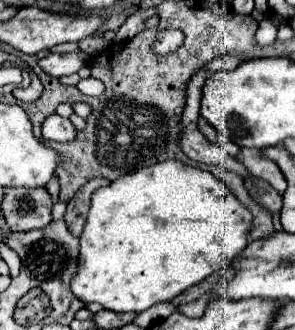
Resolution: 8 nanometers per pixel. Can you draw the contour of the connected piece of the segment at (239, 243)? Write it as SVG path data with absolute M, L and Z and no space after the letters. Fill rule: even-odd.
M164 161L164 163L154 163L152 167L142 167L134 173L128 173L128 175L122 175L120 179L112 181L110 185L106 187L100 187L92 193L92 205L90 205L90 211L88 211L88 219L86 219L86 225L84 225L84 231L80 235L80 259L78 259L78 267L76 267L76 275L72 277L72 293L82 299L82 301L96 301L100 303L104 309L110 309L110 311L116 311L116 313L140 313L156 303L162 303L162 301L172 301L176 295L180 295L184 289L200 283L202 279L206 279L208 275L212 275L214 271L226 267L246 245L248 245L248 229L250 229L250 221L252 221L252 215L250 211L232 195L232 191L222 183L218 181L212 173L206 173L202 169L196 169L196 167L188 167L180 161Z

